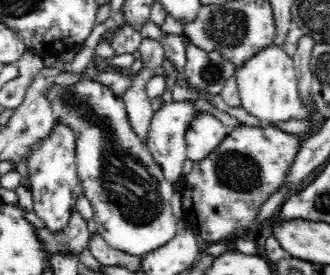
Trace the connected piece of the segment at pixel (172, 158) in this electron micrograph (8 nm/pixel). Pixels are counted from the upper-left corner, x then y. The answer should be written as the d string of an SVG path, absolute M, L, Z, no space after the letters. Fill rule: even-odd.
M190 99L171 101L169 103L164 102L161 108L154 112L154 116L150 120L146 144L154 160L156 160L156 165L160 166L165 179L173 186L173 190L179 188L180 178L185 176L184 164L189 159L186 156L185 132L188 130L188 126L192 124L192 120L200 114L203 114L202 110L197 110Z

